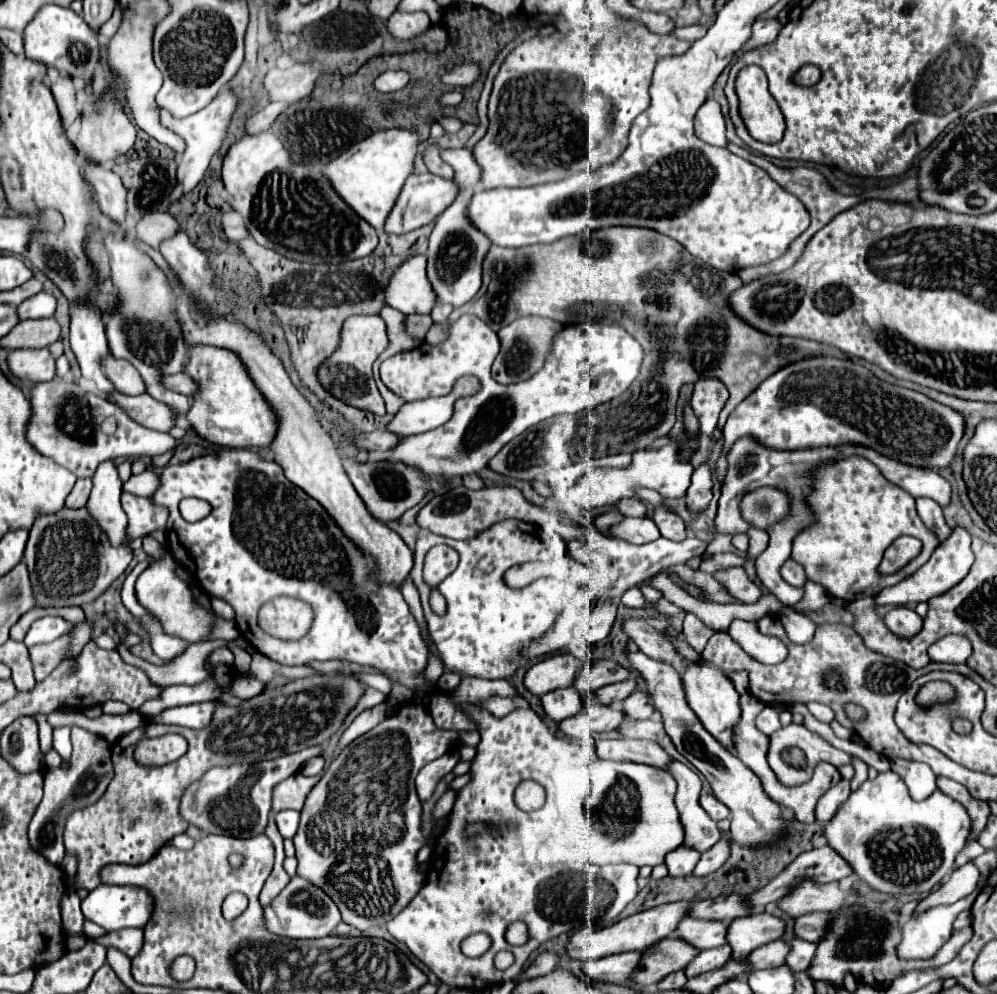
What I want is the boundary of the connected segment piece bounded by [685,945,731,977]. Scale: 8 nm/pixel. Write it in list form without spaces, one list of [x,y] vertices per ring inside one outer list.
[[[729,945],[699,951],[699,955],[693,957],[693,961],[685,967],[685,975],[687,977],[697,977],[697,975],[701,975],[705,971],[713,971],[717,967],[723,967],[729,959],[731,959]]]

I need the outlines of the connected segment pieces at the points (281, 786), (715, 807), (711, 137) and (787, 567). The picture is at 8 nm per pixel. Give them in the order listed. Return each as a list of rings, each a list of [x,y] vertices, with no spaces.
[[[293,773],[289,779],[277,783],[277,787],[273,787],[273,805],[271,805],[271,809],[275,813],[283,811],[283,809],[301,811],[307,793],[313,789],[313,785],[319,781],[319,777],[321,775],[305,777],[301,773]]]
[[[701,793],[699,797],[699,805],[707,811],[707,815],[713,819],[713,821],[721,821],[725,817],[729,817],[729,809],[717,801],[713,795],[707,795],[707,793]]]
[[[707,99],[695,115],[695,133],[705,143],[725,147],[725,117],[715,99]]]
[[[787,559],[787,561],[781,565],[781,577],[783,577],[785,583],[789,583],[789,585],[793,585],[793,587],[803,587],[805,581],[807,581],[803,567],[801,567],[799,563],[791,561],[791,559]]]

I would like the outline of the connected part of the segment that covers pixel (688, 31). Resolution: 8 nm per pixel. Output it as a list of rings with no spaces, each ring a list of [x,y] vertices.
[[[695,24],[687,27],[676,27],[671,34],[679,39],[693,43],[703,37],[708,31],[708,27],[701,24]]]

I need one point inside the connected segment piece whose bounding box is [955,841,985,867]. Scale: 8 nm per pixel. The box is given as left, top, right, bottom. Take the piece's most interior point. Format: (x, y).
(974, 849)

